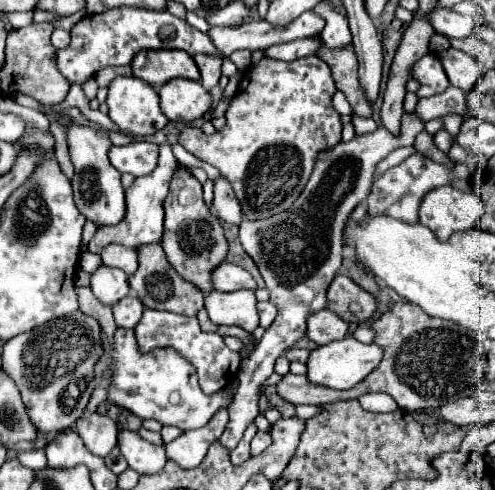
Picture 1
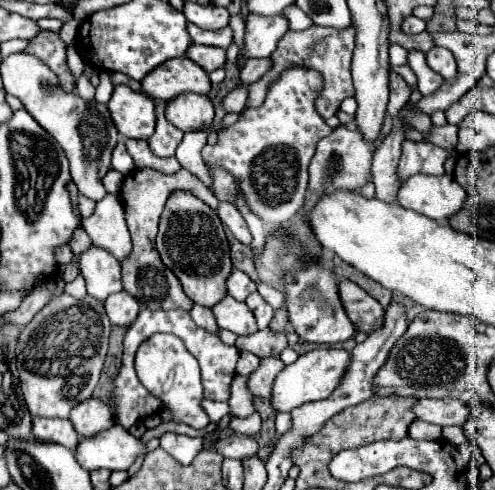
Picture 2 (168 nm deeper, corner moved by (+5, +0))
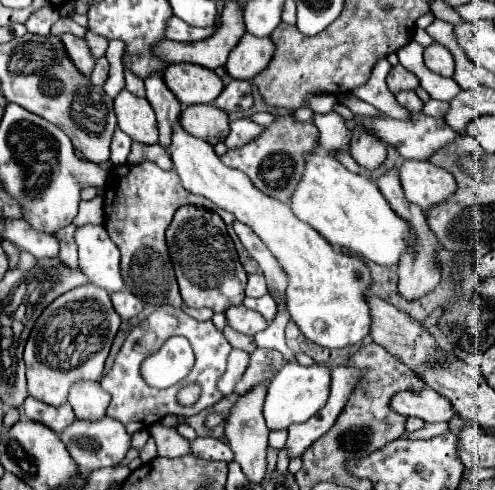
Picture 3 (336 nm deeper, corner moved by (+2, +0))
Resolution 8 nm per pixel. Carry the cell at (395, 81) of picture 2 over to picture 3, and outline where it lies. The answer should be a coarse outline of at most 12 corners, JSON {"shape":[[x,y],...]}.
{"shape":[[395,65],[387,75],[391,93],[413,91],[419,81],[413,73]]}

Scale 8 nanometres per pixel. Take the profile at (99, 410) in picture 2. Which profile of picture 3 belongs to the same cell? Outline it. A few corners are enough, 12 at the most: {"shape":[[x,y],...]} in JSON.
{"shape":[[97,381],[71,387],[69,403],[83,421],[107,415],[109,395]]}

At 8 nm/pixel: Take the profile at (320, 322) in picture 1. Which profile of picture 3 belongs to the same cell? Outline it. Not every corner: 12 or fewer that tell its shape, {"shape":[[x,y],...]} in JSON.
{"shape":[[173,127],[183,187],[249,225],[289,279],[291,321],[331,349],[371,323],[361,259]]}

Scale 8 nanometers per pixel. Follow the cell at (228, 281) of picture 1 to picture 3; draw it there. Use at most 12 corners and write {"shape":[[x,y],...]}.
{"shape":[[249,275],[245,295],[263,297],[265,277]]}

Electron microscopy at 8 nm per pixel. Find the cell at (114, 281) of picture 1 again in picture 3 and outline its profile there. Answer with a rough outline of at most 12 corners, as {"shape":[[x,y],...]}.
{"shape":[[103,225],[75,233],[79,267],[93,285],[123,289],[119,249]]}

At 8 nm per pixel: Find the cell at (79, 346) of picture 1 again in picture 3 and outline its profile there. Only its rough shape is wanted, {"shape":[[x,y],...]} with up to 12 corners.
{"shape":[[91,283],[45,307],[25,345],[29,395],[97,381],[121,325]]}

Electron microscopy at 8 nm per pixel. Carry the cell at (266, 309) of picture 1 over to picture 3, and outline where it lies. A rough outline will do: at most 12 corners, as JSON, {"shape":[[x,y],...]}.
{"shape":[[271,295],[245,299],[245,307],[259,311],[271,323],[277,315],[277,303]]}

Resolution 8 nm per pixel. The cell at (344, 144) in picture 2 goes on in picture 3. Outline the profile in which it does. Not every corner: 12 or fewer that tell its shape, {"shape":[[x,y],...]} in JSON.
{"shape":[[337,113],[315,115],[321,147],[347,153],[351,129]]}

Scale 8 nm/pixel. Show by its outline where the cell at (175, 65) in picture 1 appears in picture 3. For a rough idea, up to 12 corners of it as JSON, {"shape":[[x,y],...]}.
{"shape":[[169,65],[163,79],[183,107],[213,103],[223,91],[215,71]]}

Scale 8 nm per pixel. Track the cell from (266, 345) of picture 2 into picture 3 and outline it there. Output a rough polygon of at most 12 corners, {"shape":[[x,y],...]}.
{"shape":[[225,327],[227,341],[241,351],[253,353],[255,339]]}

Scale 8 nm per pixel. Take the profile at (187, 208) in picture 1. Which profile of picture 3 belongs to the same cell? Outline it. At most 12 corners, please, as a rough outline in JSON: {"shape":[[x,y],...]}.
{"shape":[[179,207],[165,243],[185,305],[243,303],[243,271],[217,213]]}

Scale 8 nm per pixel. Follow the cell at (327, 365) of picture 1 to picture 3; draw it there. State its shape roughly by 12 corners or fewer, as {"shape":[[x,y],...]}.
{"shape":[[287,363],[269,383],[265,421],[287,429],[325,403],[331,369]]}

